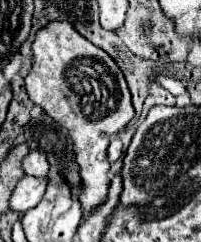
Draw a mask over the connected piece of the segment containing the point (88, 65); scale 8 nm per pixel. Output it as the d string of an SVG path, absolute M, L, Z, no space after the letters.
M49 22L33 40L33 70L25 88L33 104L41 106L53 120L65 126L73 138L77 164L81 166L81 204L85 214L107 198L109 160L107 146L133 118L127 80L117 62L101 48L85 40L69 22Z

